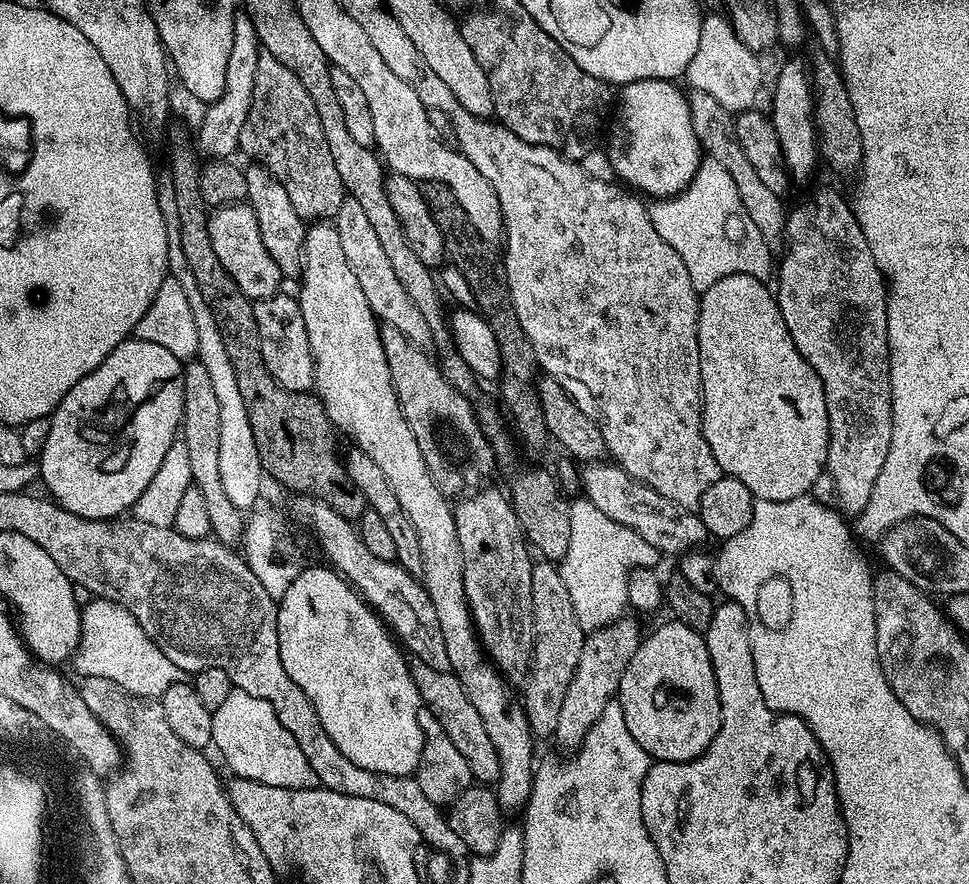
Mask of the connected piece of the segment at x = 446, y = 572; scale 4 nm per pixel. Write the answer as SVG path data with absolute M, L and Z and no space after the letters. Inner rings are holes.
M316 222L305 231L304 263L298 283L300 283L298 299L302 319L306 321L310 350L316 363L315 395L319 396L324 404L328 419L333 425L341 433L344 431L360 447L357 449L363 455L374 458L374 463L382 469L382 474L386 474L386 482L390 482L406 518L410 518L410 526L414 526L418 534L418 546L422 546L422 583L424 589L428 591L430 602L434 602L434 614L438 614L438 626L442 626L442 638L446 642L446 658L450 658L450 671L462 682L462 690L466 690L466 698L470 698L470 703L478 710L486 726L486 734L490 734L490 742L494 742L494 750L498 750L500 779L496 781L494 791L500 800L500 807L504 810L523 809L532 793L534 737L523 707L519 703L512 704L510 690L512 688L500 669L486 655L476 625L472 623L472 611L468 609L468 599L464 589L464 563L462 550L458 546L458 530L453 505L449 497L445 496L434 482L426 466L426 458L422 458L422 450L418 450L418 442L414 442L414 434L402 414L390 378L390 366L386 362L386 354L382 346L381 325L370 310L370 302L366 302L366 294L362 294L362 285L359 284L358 277L354 275L354 270L350 270L350 262L346 262L346 253L342 250L342 241L338 238L335 223Z

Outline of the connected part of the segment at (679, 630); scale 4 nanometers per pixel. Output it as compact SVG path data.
M679 622L664 624L641 639L618 693L634 742L653 761L681 764L698 758L720 729L720 699L708 647L701 633Z

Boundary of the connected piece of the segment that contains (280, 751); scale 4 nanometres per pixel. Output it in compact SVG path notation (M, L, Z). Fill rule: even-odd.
M233 688L226 702L212 713L212 744L228 763L233 777L262 782L266 786L317 787L318 781L314 770L310 770L310 762L306 762L306 754L302 754L298 742L294 742L294 734L278 722L274 706L260 696L246 694L246 690Z

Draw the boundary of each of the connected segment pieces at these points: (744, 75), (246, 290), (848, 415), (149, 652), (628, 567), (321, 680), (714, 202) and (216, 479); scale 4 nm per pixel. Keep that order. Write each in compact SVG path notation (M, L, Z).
M708 13L701 19L697 53L685 72L689 87L717 99L727 112L739 114L749 111L762 84L762 66L757 53L752 52L736 36L731 21L723 14Z
M228 204L225 208L217 208L208 217L210 242L214 242L214 254L218 254L218 262L226 266L230 278L243 294L252 300L261 300L277 295L281 291L282 277L274 258L262 246L262 234L258 230L258 218L254 214L252 205Z
M820 188L809 200L788 212L788 231L784 257L778 260L774 295L794 346L810 362L824 384L828 411L828 463L827 475L832 477L835 499L845 513L859 514L874 494L874 482L882 466L892 437L892 387L888 361L888 286L884 276L866 246L866 234L858 226L852 204L844 201L840 192Z
M92 598L89 601L88 605L86 603L83 605L80 614L80 645L77 646L70 661L71 667L76 667L84 678L91 678L96 682L109 680L122 686L122 690L126 690L130 694L149 698L159 698L166 690L170 690L170 686L185 683L184 671L178 666L174 666L174 662L170 662L170 658L166 658L166 654L162 654L162 650L149 638L146 630L142 630L142 626L134 618L134 614L130 614L114 600Z
M587 498L572 500L568 505L570 510L570 546L566 546L566 554L559 561L558 567L562 574L562 582L566 582L566 590L570 594L570 602L574 602L574 614L578 614L578 622L585 633L599 632L601 628L612 624L625 615L624 608L628 602L628 576L633 568L646 568L655 565L658 553L642 534L630 530L630 526L622 526L614 522L614 518L606 518L598 506L594 506Z
M323 567L301 570L278 602L277 634L282 665L286 674L298 682L302 694L310 698L334 746L354 766L382 774L412 776L420 761L424 735L418 726L418 710L422 705L409 661L404 661L401 645L384 621L365 604L363 596L339 572Z
M703 159L692 181L678 195L653 199L648 204L648 213L654 230L658 230L658 234L674 246L678 258L686 262L686 274L690 274L697 294L710 290L714 282L730 274L750 274L763 281L773 275L773 249L766 246L758 226L754 226L750 214L744 212L734 178L726 166L714 159Z
M193 358L187 361L183 365L183 369L184 419L182 421L182 439L190 457L190 474L192 475L194 486L202 490L202 496L206 498L206 507L210 513L212 536L219 544L236 546L244 539L246 516L241 509L234 506L234 502L230 502L226 489L222 486L222 473L218 471L218 445L220 439L222 439L222 418L219 417L218 397L214 395L214 386L210 382L210 373L206 371L206 366L200 364L199 359Z

